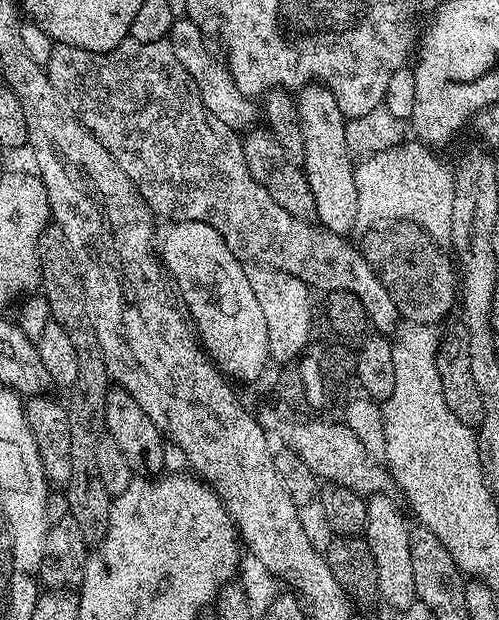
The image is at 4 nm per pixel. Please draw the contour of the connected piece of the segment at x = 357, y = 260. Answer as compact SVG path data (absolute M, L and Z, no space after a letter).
M128 37L111 51L85 51L60 43L52 47L45 68L52 84L68 101L72 113L108 149L120 169L128 173L155 216L162 218L163 215L174 223L204 221L224 237L228 249L232 249L243 264L255 263L273 271L283 271L299 279L307 288L315 287L321 293L347 290L360 299L375 332L387 337L397 332L400 316L396 301L388 297L388 289L380 285L380 277L376 277L361 250L355 244L353 247L349 238L292 217L268 197L268 189L264 189L264 185L248 173L248 165L244 165L239 132L224 125L224 121L219 121L204 105L188 69L176 61L176 53L172 53L169 42L145 43Z

